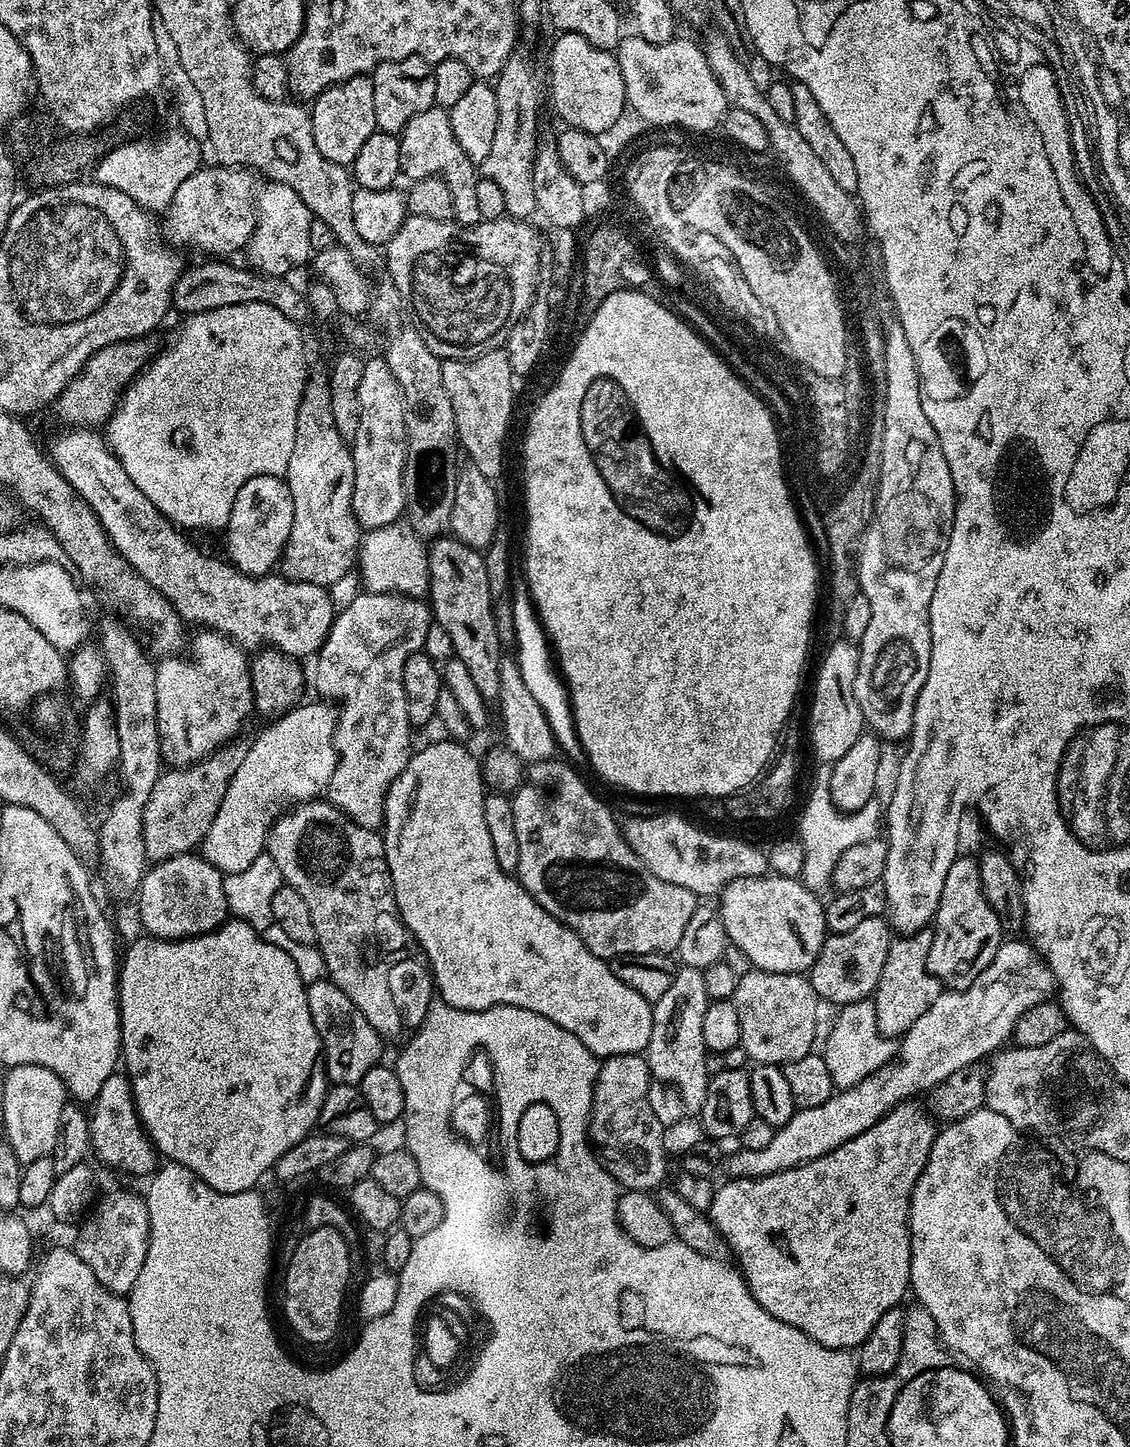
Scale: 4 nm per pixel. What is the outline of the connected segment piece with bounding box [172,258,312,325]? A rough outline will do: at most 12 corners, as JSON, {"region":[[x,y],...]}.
{"region":[[223,264],[185,267],[172,308],[235,304],[274,306],[296,324],[308,297],[283,276]]}

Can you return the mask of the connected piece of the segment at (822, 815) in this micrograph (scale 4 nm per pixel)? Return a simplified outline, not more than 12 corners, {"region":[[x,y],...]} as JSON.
{"region":[[820,766],[800,816],[799,879],[832,883],[838,858],[882,828],[876,802],[841,812]]}

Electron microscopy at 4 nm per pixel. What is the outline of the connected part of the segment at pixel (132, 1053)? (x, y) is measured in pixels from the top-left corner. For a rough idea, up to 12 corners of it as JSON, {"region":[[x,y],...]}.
{"region":[[242,920],[136,940],[120,1051],[157,1153],[250,1192],[330,1081]]}

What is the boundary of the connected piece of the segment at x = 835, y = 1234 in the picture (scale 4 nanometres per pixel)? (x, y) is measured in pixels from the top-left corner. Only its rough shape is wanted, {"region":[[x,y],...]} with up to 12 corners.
{"region":[[915,1099],[707,1210],[752,1297],[859,1349],[910,1288]]}

